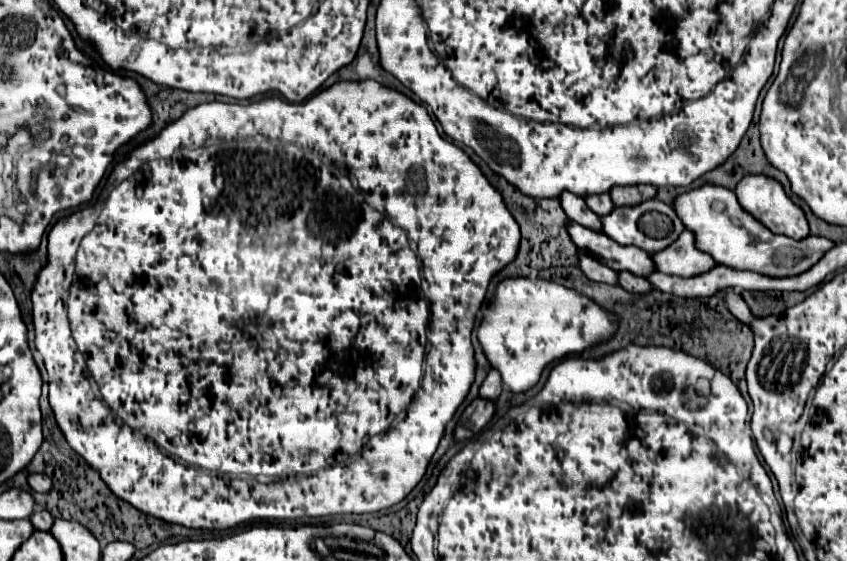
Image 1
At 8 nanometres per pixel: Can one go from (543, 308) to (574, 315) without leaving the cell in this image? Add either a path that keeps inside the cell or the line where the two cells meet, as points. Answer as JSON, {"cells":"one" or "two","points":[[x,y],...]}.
{"cells":"one","points":[[562,305]]}

